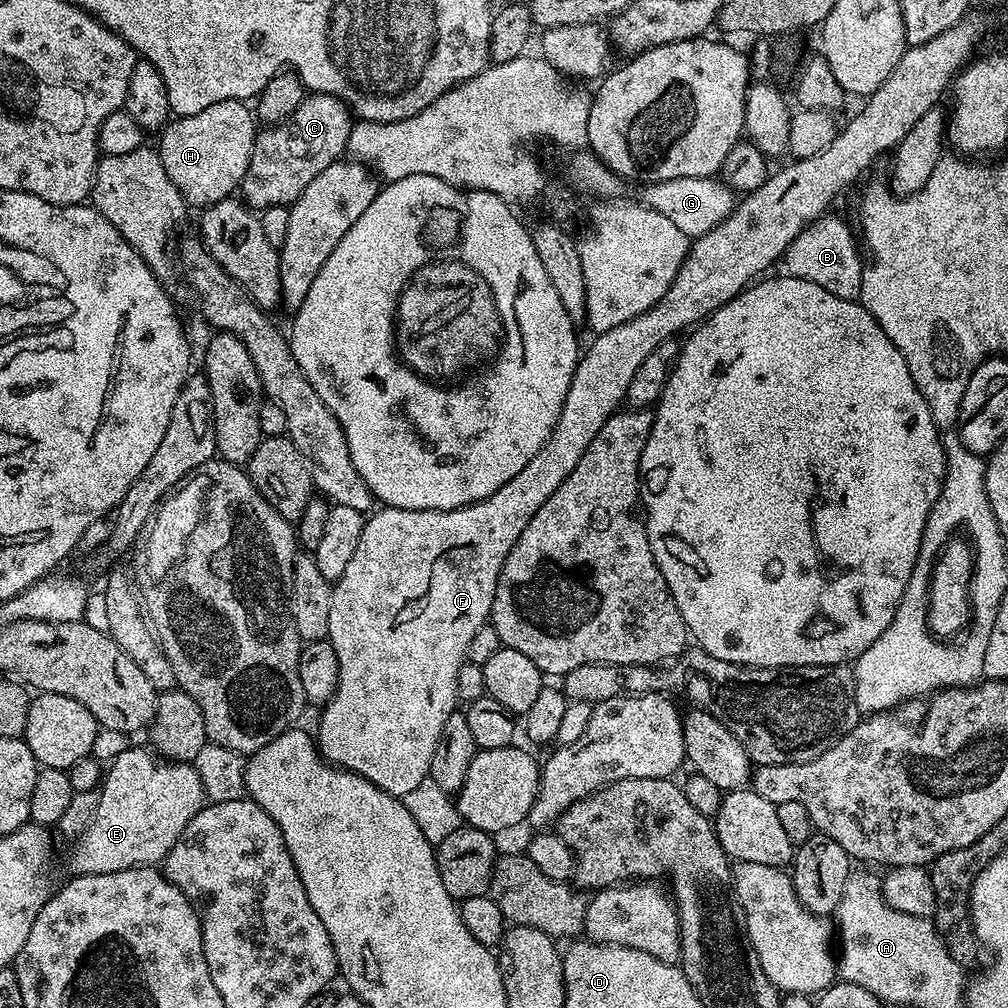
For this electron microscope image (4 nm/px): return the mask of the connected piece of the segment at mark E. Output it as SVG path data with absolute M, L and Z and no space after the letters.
M151 747L145 748L128 748L125 752L120 752L112 760L112 765L107 765L106 771L102 776L102 787L100 791L100 801L98 802L97 814L94 820L84 833L71 846L72 848L72 872L76 874L114 874L121 872L127 868L147 868L149 866L159 865L167 858L169 850L174 846L174 842L178 842L178 838L182 834L182 830L186 830L186 826L190 822L190 818L194 818L194 814L198 814L198 810L203 808L206 799L203 790L203 784L200 781L199 774L191 763L177 762L174 760L166 760L159 754L154 754Z

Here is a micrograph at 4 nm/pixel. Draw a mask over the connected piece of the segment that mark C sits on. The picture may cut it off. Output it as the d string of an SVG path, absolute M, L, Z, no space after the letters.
M318 92L305 98L298 106L298 110L294 110L294 114L290 114L290 118L286 118L281 124L265 127L257 135L250 154L250 166L244 175L242 185L244 203L253 210L292 205L300 197L302 190L306 190L306 186L310 186L310 182L314 182L314 178L318 178L318 174L326 170L326 166L330 166L345 155L353 123L353 113L344 101L339 100L337 96Z

